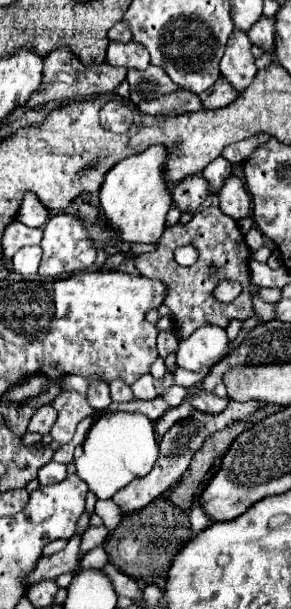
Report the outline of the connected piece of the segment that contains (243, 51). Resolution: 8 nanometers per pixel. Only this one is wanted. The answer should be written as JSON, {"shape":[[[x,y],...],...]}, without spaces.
{"shape":[[[233,32],[225,54],[221,58],[221,76],[231,84],[231,88],[241,94],[255,78],[255,56],[251,54],[251,42],[245,32]]]}

